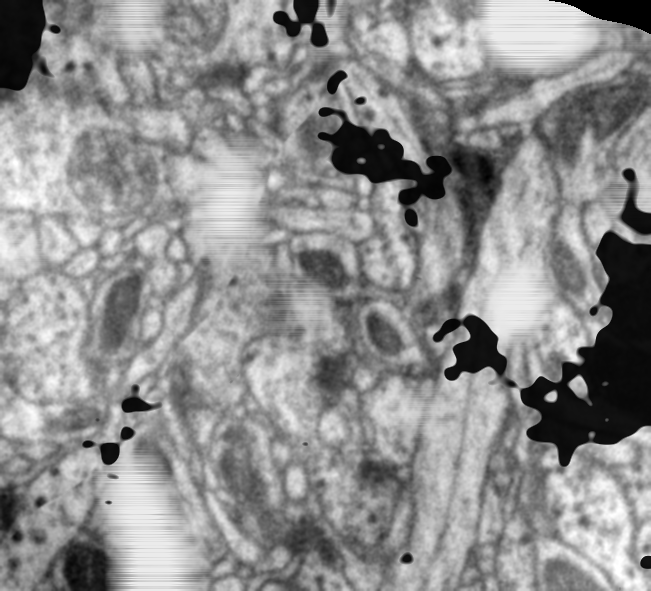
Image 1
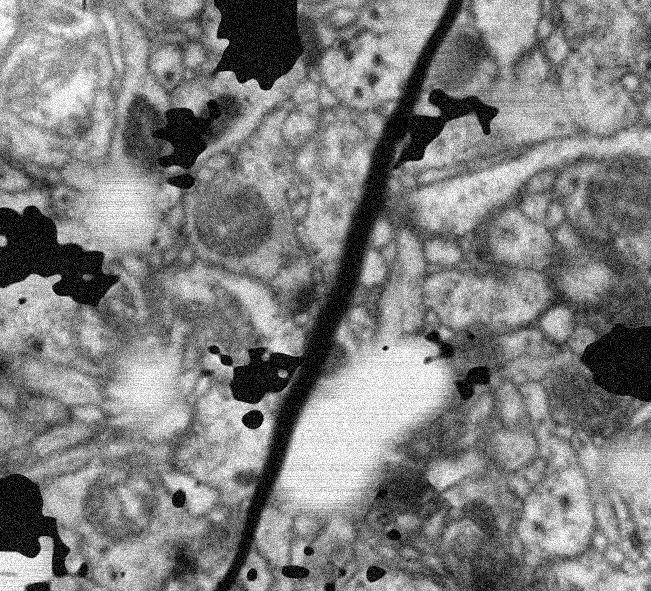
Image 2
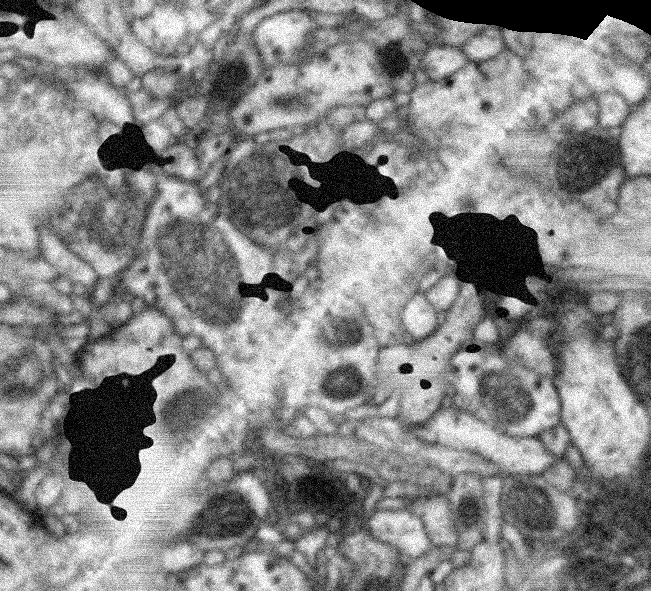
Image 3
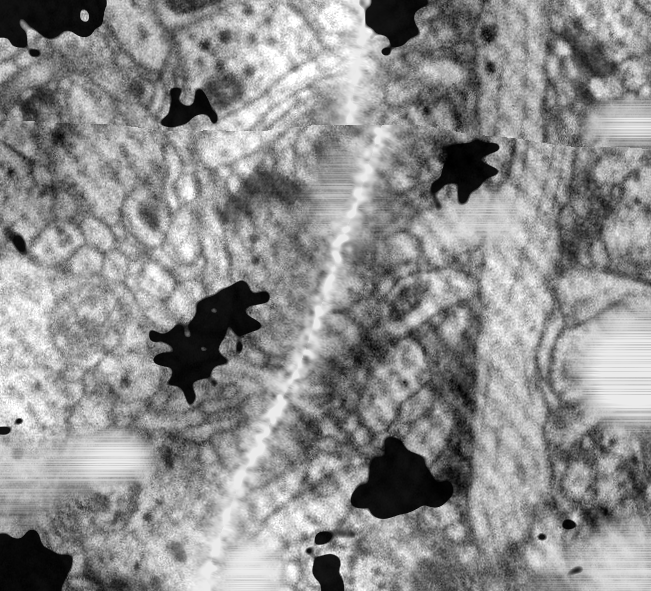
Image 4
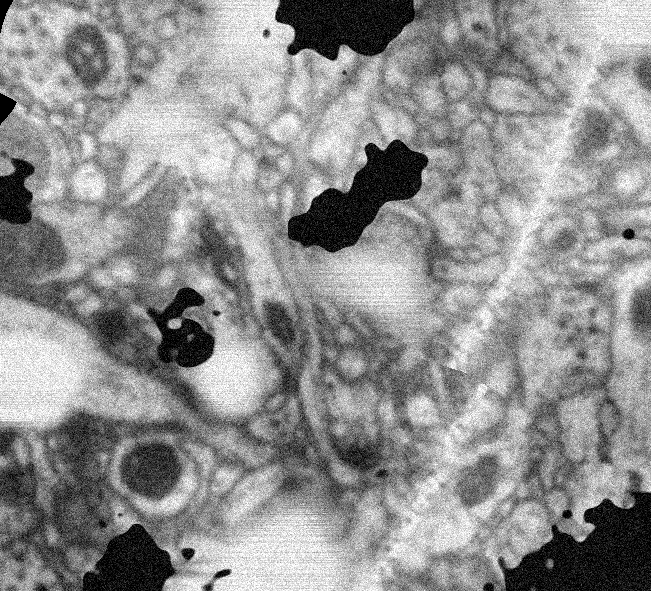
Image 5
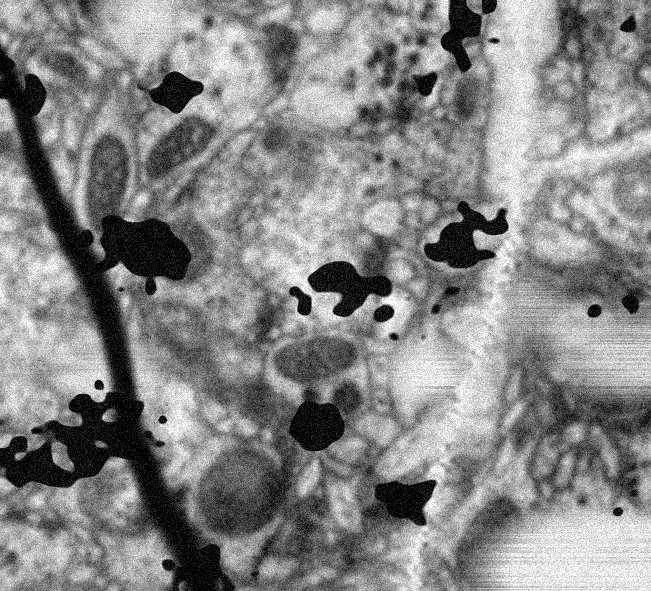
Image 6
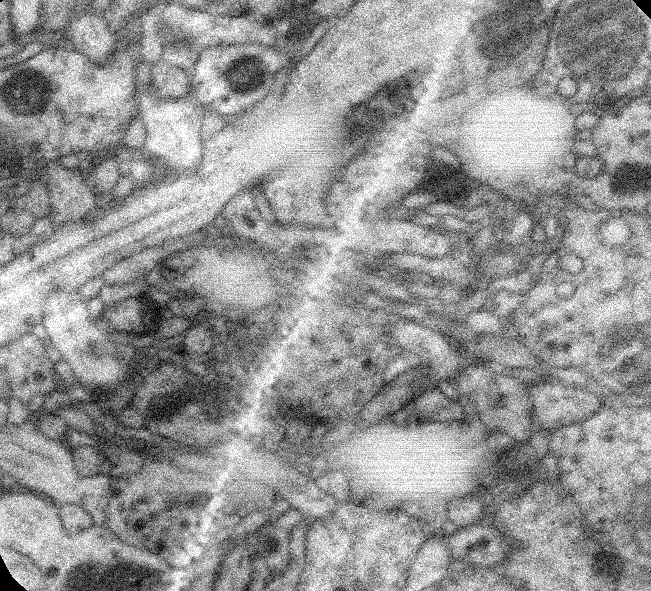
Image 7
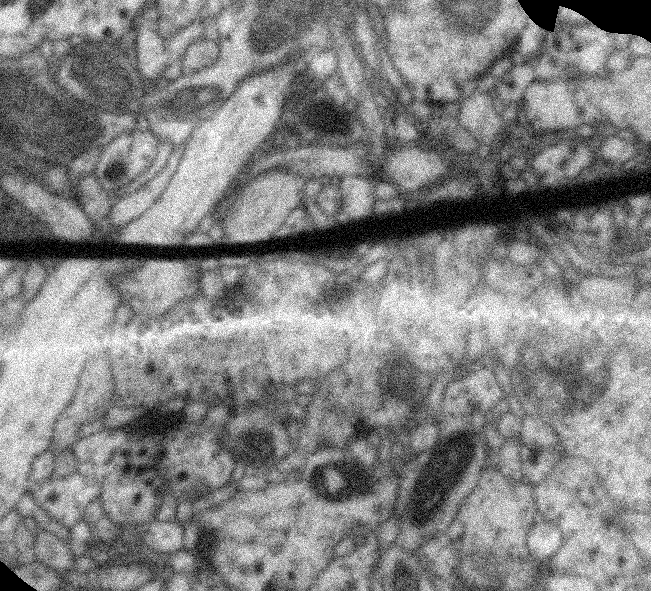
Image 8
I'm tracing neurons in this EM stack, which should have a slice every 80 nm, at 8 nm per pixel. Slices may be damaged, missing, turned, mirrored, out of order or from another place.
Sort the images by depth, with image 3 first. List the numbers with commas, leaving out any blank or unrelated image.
3, 2, 6, 8, 1, 4, 7, 5

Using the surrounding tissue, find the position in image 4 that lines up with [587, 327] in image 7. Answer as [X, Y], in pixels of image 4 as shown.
[145, 478]

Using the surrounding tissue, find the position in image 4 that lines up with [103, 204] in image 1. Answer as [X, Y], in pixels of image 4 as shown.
[95, 289]

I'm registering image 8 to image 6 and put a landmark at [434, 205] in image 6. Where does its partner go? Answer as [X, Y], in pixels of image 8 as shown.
[147, 321]

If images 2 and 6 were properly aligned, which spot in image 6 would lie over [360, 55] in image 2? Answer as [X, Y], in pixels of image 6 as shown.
[332, 74]

